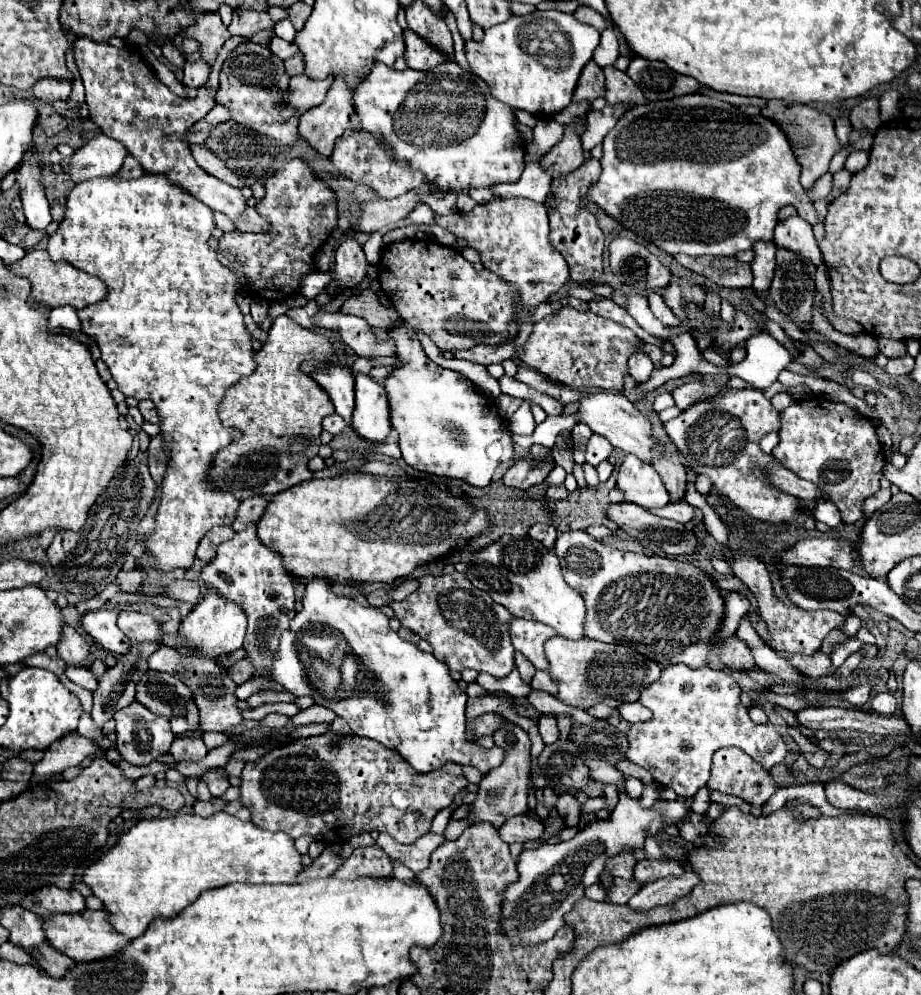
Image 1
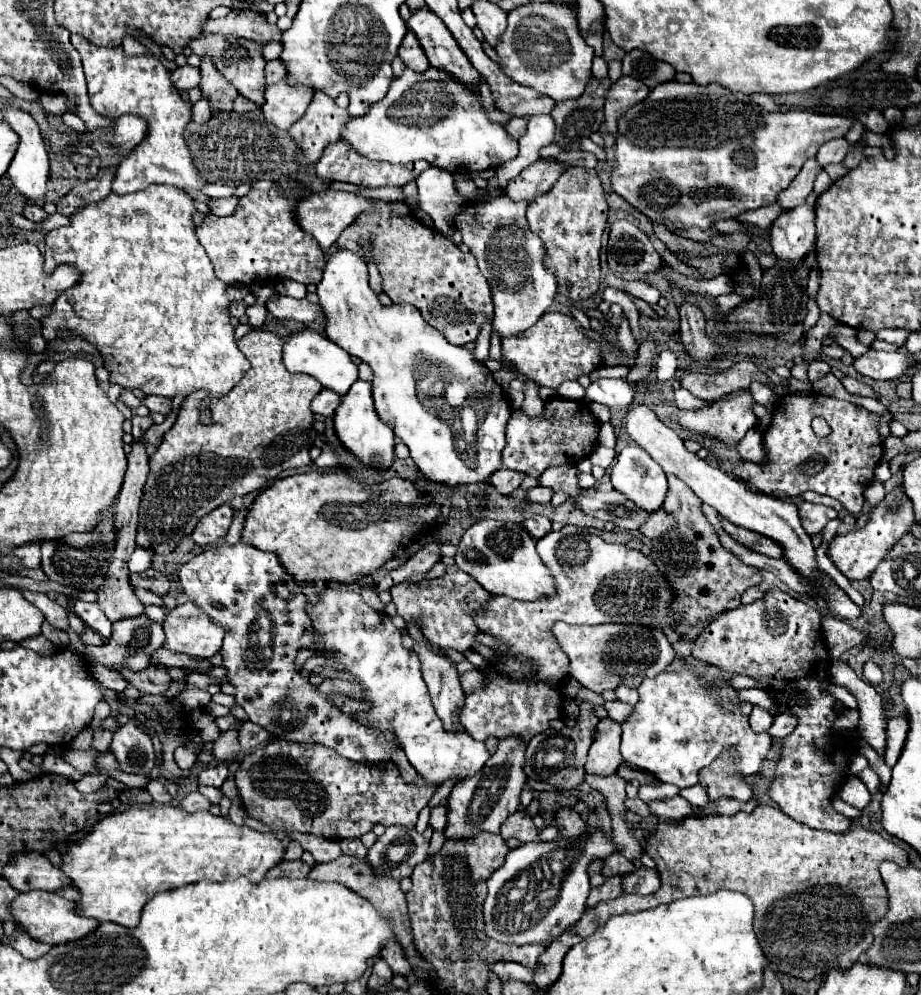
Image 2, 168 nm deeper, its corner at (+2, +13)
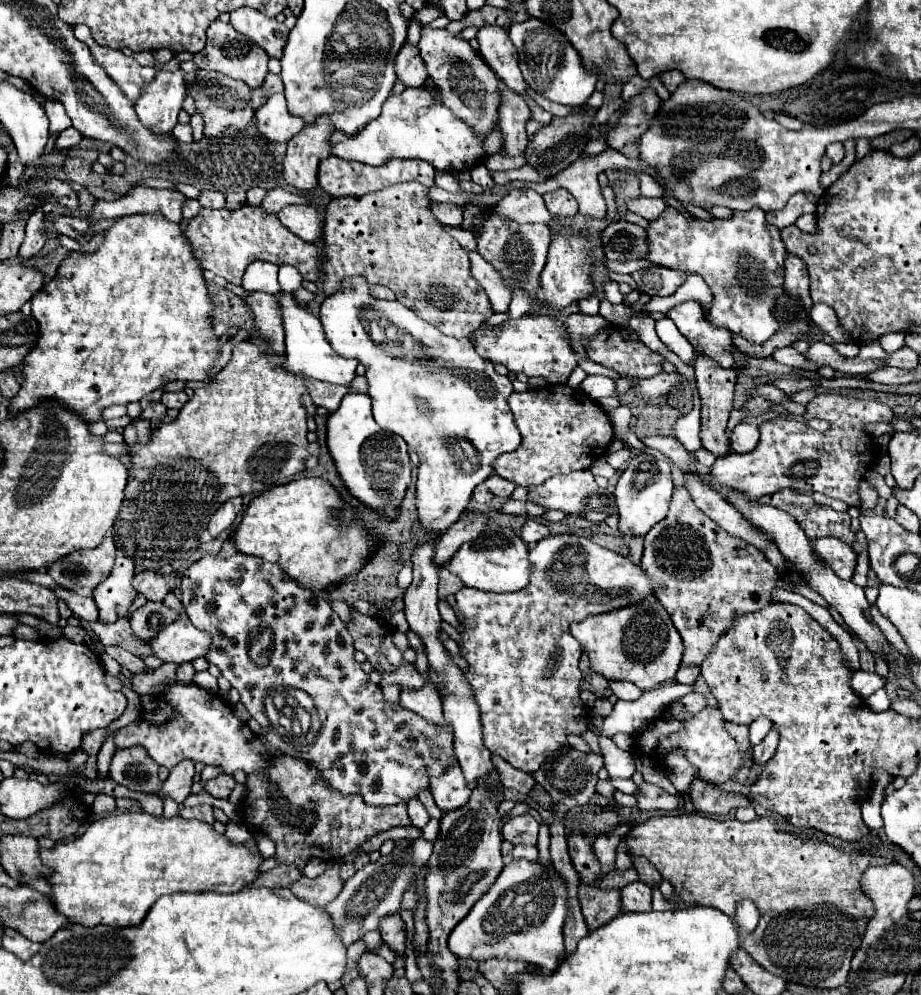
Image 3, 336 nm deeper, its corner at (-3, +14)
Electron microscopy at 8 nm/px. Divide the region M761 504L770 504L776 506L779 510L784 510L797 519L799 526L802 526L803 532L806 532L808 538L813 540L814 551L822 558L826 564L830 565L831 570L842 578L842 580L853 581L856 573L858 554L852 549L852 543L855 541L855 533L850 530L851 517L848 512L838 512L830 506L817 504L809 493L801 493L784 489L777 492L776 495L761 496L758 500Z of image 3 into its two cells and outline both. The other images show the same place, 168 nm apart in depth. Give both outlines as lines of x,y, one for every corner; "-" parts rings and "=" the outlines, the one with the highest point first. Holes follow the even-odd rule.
784,489
776,495
761,496
758,501
791,514
813,541
832,536
852,545
856,539
855,533
850,530
851,517
847,511
838,512
830,506
817,504
809,493
=
826,536
813,541
813,547
818,557
830,565
831,570
834,570
839,578
853,581
858,554
852,549
851,544
841,542
840,539
832,536

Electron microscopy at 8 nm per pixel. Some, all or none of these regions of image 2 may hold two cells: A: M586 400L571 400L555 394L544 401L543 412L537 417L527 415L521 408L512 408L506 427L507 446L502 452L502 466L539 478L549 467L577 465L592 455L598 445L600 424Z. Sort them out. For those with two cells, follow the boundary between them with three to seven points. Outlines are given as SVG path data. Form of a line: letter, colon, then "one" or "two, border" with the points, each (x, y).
A: one

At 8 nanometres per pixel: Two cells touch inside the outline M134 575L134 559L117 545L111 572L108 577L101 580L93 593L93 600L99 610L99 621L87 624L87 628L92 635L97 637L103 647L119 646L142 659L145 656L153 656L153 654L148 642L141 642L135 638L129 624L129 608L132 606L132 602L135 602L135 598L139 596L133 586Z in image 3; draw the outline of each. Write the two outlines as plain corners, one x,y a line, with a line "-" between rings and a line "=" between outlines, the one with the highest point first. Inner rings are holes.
117,545
111,572
101,580
93,593
100,622
110,624
120,618
129,617
129,608
139,596
133,586
134,575
134,559
=
129,617
120,618
110,624
100,621
89,623
87,628
92,635
97,637
103,647
119,646
141,659
145,656
153,656
149,643
141,642
131,632

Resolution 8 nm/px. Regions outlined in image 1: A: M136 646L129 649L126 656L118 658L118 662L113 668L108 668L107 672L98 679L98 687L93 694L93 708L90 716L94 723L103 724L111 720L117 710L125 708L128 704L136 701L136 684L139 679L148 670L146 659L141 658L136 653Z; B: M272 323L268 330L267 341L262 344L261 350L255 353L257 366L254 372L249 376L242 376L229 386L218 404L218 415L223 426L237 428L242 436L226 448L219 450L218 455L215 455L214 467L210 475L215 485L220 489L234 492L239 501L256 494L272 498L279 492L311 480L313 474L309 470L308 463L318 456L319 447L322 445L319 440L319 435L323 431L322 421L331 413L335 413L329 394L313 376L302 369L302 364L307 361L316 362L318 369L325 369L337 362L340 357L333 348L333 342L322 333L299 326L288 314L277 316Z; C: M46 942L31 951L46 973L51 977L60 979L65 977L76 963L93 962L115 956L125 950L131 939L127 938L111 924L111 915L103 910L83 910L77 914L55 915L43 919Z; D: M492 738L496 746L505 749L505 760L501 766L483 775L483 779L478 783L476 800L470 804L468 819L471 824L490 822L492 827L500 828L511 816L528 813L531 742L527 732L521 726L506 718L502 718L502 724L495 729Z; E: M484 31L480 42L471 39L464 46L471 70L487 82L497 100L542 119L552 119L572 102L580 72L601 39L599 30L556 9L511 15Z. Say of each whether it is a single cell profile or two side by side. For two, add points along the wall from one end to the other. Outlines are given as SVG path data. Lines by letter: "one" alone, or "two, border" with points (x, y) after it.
A: one
B: one
C: two, border (46, 941), (61, 951), (76, 962)
D: one
E: one

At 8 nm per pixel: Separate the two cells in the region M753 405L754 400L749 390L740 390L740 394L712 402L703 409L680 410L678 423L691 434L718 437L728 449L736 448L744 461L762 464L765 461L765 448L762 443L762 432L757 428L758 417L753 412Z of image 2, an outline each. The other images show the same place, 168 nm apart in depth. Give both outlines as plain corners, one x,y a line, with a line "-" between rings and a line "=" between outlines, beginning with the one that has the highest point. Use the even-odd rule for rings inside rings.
740,390
740,394
712,402
703,409
693,411
680,410
678,423
691,434
705,434
706,436
718,437
728,449
733,449
736,448
740,439
745,438
747,431
758,427
758,417
753,412
753,405
754,400
749,390
=
757,427
747,431
745,438
737,443
736,449
744,461
752,461
755,464
762,464
765,461
762,432

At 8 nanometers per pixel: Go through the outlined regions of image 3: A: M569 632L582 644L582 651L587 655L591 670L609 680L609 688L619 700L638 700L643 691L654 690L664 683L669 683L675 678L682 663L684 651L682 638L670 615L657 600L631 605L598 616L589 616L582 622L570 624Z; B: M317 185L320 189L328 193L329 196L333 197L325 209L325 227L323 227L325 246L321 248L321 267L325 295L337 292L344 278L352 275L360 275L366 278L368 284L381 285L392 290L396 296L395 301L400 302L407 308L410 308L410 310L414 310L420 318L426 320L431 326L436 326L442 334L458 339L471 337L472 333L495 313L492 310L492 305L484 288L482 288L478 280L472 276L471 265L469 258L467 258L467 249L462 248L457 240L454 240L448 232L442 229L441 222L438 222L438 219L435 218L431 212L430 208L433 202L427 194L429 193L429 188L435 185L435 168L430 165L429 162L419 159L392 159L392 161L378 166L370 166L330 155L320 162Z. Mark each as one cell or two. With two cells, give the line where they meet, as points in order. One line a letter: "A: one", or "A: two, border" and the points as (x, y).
A: two, border (609, 682), (612, 680), (630, 681), (642, 691)
B: two, border (428, 188), (418, 180), (406, 180), (386, 185), (361, 196), (346, 195), (333, 198)

